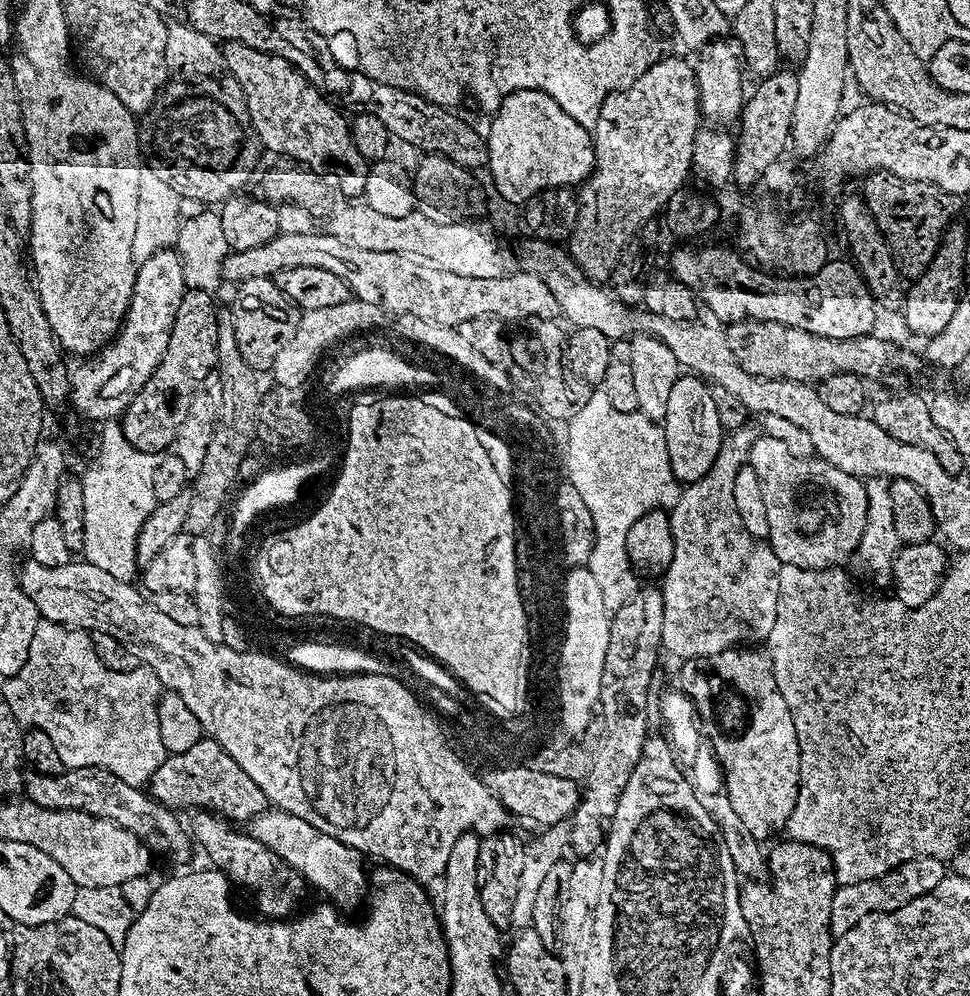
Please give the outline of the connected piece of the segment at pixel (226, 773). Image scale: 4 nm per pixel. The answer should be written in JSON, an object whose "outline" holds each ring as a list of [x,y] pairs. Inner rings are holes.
{"outline":[[[201,738],[190,750],[165,755],[162,766],[154,770],[146,785],[152,799],[173,810],[203,810],[214,812],[225,820],[251,822],[269,807],[266,794],[250,779],[250,774],[222,750],[214,739]],[[244,820],[244,821],[240,821]]]}

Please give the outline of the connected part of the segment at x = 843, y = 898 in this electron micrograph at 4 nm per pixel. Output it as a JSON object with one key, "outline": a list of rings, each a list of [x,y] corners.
{"outline":[[[916,856],[873,880],[839,885],[830,902],[828,929],[832,932],[833,937],[838,937],[846,934],[848,928],[854,927],[857,922],[870,914],[898,910],[898,906],[902,906],[922,894],[932,892],[934,886],[938,886],[938,882],[942,882],[944,875],[946,875],[945,861],[933,856]]]}

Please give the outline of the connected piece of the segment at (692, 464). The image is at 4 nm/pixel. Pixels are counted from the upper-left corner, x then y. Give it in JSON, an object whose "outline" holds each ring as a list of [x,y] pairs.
{"outline":[[[691,374],[679,375],[670,389],[662,427],[671,472],[679,483],[689,484],[700,480],[717,460],[717,450],[721,448],[724,431],[711,394],[709,385],[700,377]]]}

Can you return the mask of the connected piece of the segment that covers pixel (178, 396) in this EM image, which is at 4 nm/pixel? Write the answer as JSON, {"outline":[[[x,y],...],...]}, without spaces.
{"outline":[[[185,291],[182,306],[178,306],[178,314],[174,318],[170,346],[166,346],[162,362],[158,362],[146,386],[138,390],[138,394],[124,411],[124,436],[138,450],[160,454],[175,445],[178,426],[182,426],[183,420],[186,419],[186,410],[190,410],[190,398],[194,398],[194,390],[198,390],[202,378],[206,378],[206,374],[216,368],[220,320],[218,315],[216,316],[215,306],[212,305],[212,298],[204,291]]]}

